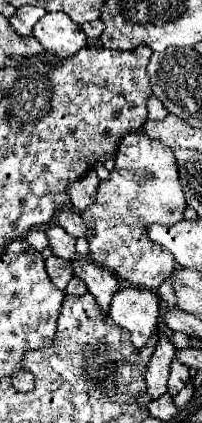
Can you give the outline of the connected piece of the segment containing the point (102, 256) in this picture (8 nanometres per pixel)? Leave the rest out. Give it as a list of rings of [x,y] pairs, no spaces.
[[[146,133],[126,135],[120,141],[116,167],[110,173],[110,179],[100,181],[94,203],[80,213],[90,231],[88,259],[126,279],[132,287],[158,289],[174,271],[176,261],[170,251],[148,239],[146,229],[152,223],[182,221],[184,209],[184,191],[180,187],[174,151],[162,145],[162,141],[146,137]]]

